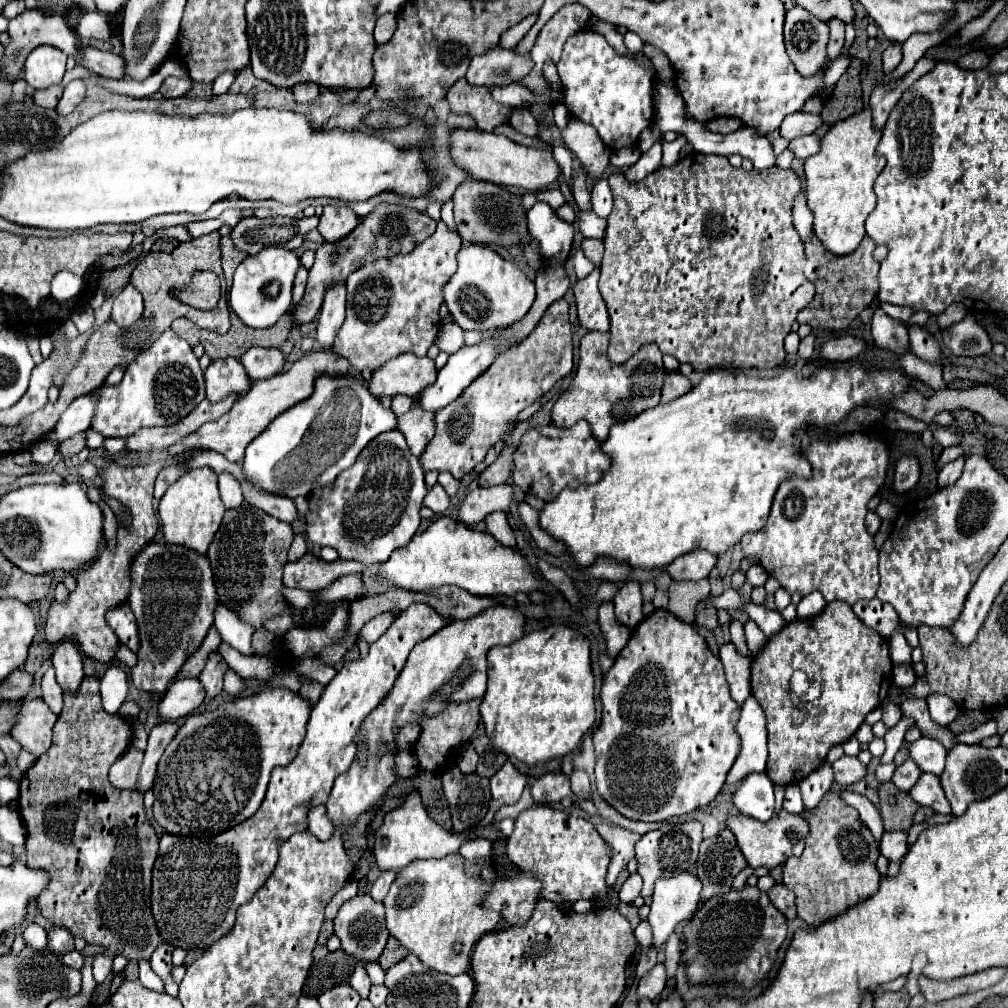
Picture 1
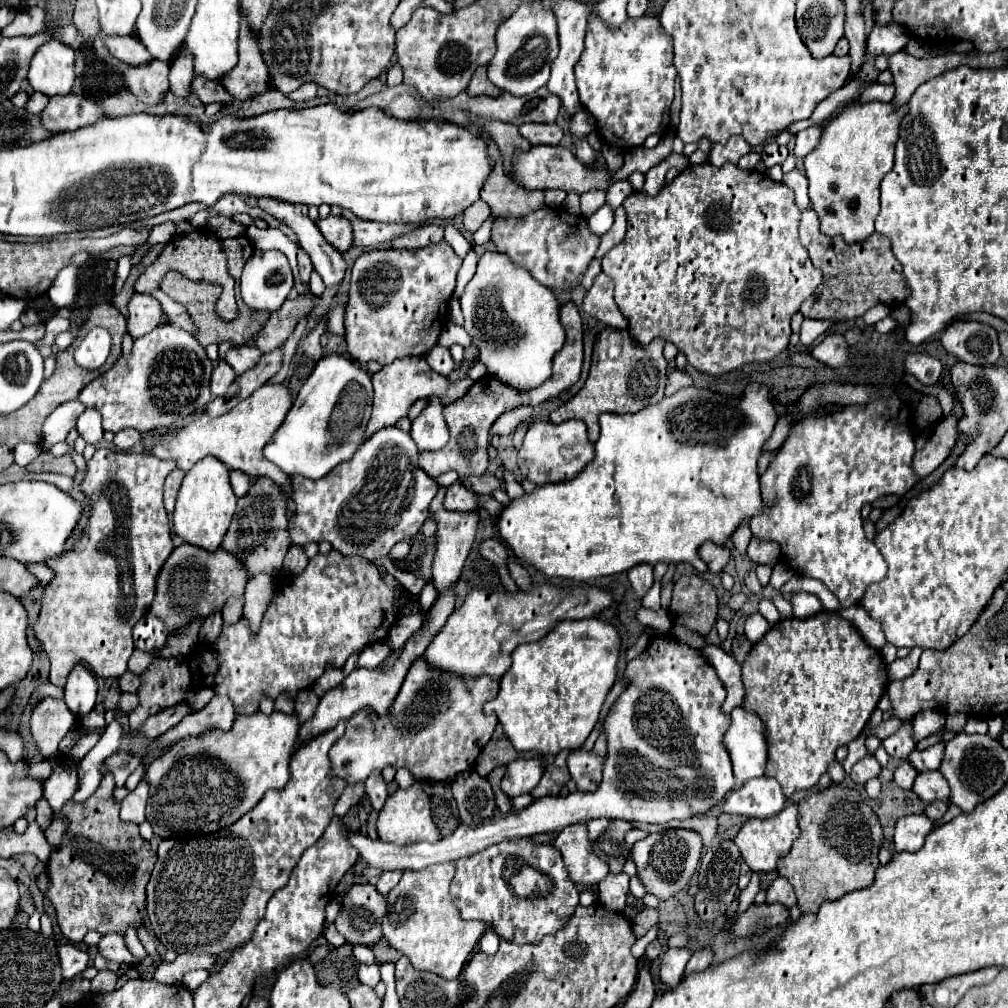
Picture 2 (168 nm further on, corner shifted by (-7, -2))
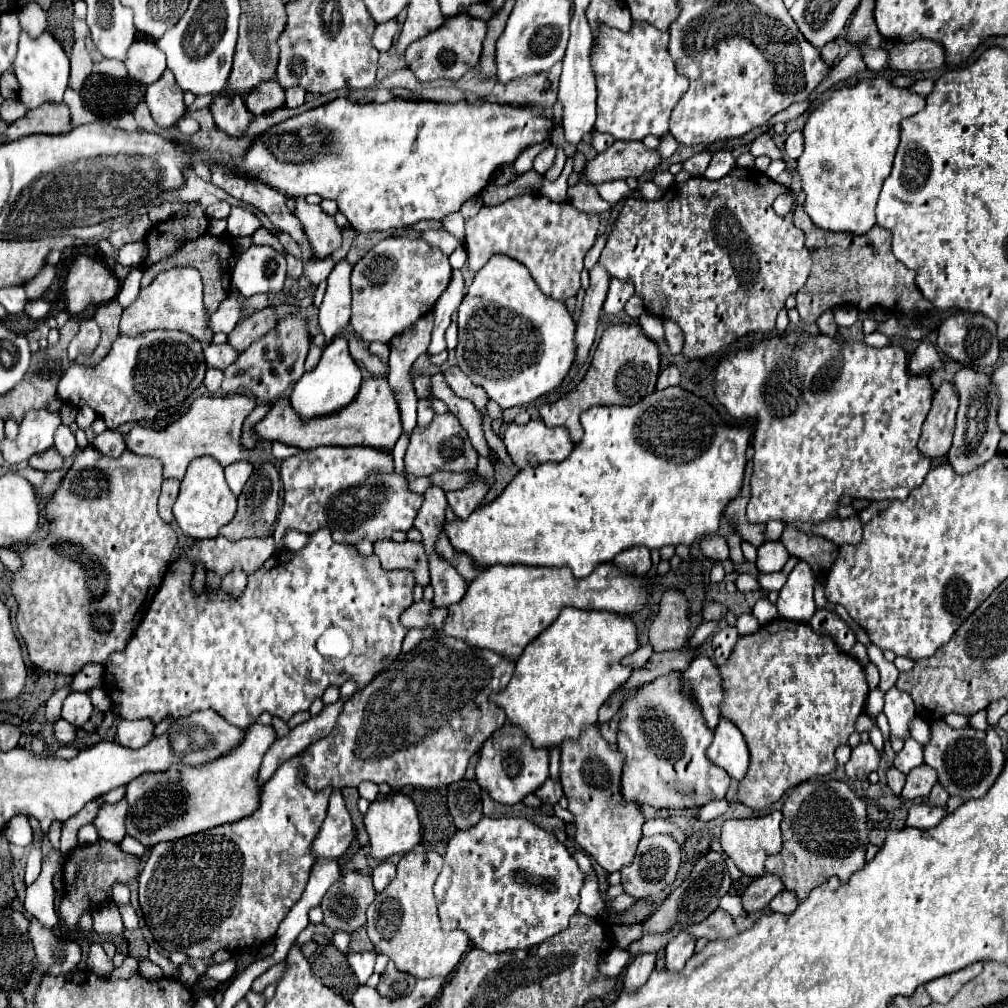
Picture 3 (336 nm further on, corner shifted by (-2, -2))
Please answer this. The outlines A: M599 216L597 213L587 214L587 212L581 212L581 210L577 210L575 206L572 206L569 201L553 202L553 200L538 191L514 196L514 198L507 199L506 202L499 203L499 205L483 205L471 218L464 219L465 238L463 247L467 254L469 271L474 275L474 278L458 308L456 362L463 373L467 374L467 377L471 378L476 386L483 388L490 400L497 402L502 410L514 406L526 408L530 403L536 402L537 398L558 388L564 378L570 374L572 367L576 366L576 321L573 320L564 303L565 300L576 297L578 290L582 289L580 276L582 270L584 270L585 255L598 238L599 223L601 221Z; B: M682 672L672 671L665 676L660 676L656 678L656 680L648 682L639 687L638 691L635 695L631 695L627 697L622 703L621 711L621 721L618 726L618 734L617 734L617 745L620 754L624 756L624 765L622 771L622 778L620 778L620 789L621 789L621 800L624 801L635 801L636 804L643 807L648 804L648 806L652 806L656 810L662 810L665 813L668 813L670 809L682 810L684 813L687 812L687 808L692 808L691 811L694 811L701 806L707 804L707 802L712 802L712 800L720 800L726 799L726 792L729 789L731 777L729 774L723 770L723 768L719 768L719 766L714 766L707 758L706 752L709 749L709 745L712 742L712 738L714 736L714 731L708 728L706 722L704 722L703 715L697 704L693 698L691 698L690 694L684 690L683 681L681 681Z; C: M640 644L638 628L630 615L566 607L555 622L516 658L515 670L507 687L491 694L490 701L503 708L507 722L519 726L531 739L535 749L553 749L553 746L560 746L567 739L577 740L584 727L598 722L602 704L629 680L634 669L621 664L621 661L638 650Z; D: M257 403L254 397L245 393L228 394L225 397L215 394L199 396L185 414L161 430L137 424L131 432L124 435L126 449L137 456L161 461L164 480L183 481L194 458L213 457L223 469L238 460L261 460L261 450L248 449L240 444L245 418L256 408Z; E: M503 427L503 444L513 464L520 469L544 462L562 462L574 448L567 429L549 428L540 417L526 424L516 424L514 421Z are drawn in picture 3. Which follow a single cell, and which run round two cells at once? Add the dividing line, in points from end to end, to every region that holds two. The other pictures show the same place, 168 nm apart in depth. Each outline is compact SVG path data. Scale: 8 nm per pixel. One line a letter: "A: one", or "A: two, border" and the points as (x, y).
A: two, border (475, 275), (496, 253), (508, 255), (527, 268), (532, 279), (547, 295), (564, 302)
B: one
C: one
D: one
E: one

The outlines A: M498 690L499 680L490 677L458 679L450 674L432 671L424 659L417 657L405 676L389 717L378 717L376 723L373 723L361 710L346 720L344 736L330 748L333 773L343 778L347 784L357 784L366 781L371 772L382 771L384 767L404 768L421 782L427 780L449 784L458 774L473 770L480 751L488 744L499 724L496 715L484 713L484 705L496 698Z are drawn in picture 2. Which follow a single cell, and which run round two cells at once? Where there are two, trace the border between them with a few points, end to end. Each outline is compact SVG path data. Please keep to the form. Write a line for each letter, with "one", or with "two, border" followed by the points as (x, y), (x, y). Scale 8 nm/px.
A: one

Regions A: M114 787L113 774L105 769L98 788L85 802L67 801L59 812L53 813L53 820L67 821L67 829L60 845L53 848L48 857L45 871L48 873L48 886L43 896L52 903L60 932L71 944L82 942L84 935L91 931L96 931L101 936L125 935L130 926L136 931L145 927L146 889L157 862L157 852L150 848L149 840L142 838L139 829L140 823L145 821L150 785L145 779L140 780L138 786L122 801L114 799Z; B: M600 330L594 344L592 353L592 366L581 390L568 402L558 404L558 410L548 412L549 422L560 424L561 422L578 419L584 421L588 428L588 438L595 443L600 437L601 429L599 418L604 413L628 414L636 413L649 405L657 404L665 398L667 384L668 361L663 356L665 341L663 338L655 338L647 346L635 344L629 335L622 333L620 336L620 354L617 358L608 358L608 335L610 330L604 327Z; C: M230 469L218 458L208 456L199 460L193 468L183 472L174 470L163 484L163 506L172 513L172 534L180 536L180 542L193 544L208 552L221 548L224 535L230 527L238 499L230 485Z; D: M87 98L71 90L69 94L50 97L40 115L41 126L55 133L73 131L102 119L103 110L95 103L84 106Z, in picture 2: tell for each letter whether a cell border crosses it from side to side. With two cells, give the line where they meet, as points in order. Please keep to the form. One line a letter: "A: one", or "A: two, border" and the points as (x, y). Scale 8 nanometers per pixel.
A: two, border (121, 801), (119, 817), (123, 821), (132, 821), (138, 825)
B: one
C: two, border (184, 472), (175, 497), (172, 513)
D: one

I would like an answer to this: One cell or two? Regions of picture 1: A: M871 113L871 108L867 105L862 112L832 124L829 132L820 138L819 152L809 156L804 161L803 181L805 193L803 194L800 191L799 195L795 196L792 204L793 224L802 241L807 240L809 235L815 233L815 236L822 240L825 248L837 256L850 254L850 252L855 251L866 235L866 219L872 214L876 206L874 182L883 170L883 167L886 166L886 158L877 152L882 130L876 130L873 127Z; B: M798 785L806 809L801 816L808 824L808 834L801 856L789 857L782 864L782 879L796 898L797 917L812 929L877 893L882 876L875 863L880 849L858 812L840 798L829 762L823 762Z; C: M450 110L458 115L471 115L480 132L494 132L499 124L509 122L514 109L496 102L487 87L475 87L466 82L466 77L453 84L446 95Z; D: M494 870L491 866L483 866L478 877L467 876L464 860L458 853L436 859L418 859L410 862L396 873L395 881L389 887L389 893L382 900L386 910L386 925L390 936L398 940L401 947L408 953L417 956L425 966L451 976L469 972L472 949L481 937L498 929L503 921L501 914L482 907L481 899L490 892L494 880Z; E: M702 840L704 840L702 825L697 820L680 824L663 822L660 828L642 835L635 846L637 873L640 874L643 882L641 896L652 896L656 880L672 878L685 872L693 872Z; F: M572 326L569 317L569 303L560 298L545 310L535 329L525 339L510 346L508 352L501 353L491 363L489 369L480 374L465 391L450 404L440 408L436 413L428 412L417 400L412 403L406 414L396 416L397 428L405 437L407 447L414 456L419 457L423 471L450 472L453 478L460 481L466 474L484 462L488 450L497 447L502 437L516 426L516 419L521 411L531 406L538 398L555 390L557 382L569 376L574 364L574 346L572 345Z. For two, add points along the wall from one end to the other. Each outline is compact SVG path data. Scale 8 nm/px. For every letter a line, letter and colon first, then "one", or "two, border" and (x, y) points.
A: two, border (805, 193), (806, 203), (813, 216), (811, 228), (814, 232)
B: two, border (835, 788), (830, 789), (814, 807), (806, 809)
C: one
D: one
E: one
F: two, border (435, 413), (434, 435), (426, 444), (419, 457)

